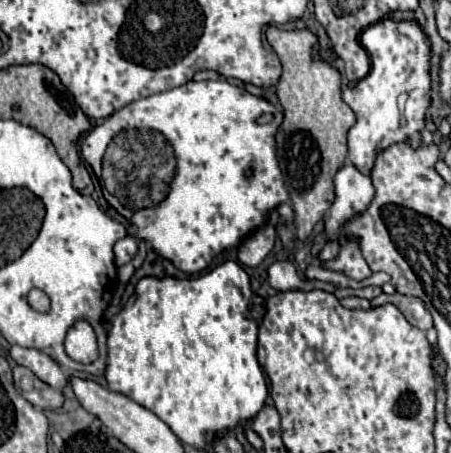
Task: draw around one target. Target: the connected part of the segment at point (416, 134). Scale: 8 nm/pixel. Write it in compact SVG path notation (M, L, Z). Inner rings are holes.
M401 22L395 26L387 26L387 24L375 24L369 30L361 32L361 46L367 50L377 50L377 52L367 52L371 58L371 70L369 74L359 80L353 88L343 92L343 100L349 104L349 108L355 112L357 122L355 126L349 130L349 160L365 174L371 172L373 168L373 156L381 150L385 150L387 146L395 144L395 142L411 142L411 146L421 148L423 140L421 140L421 130L425 128L425 110L429 106L429 86L431 86L431 78L429 78L429 40L425 38L423 30L415 24L415 22ZM407 94L405 100L405 126L399 124L399 96Z

